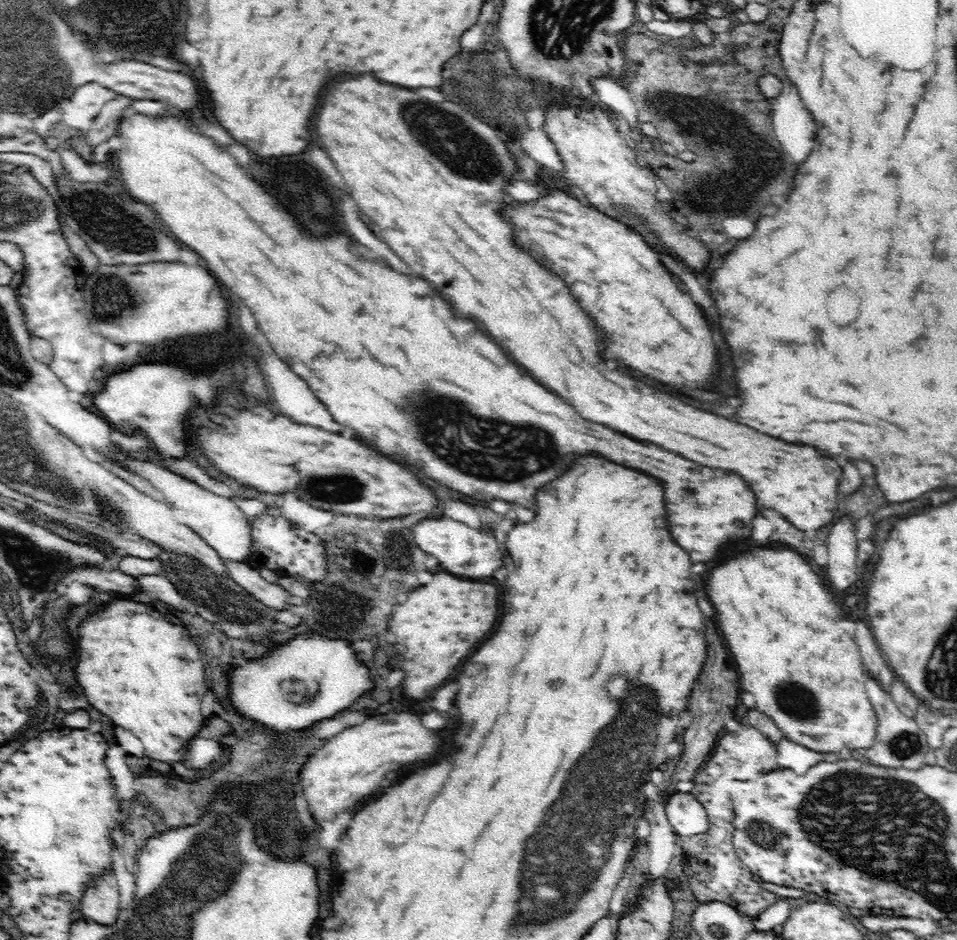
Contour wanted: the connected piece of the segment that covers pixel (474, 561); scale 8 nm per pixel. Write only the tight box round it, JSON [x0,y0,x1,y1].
[412,515,502,578]

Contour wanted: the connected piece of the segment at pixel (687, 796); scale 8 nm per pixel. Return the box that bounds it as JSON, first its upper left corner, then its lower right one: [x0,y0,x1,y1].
[665,791,708,838]

